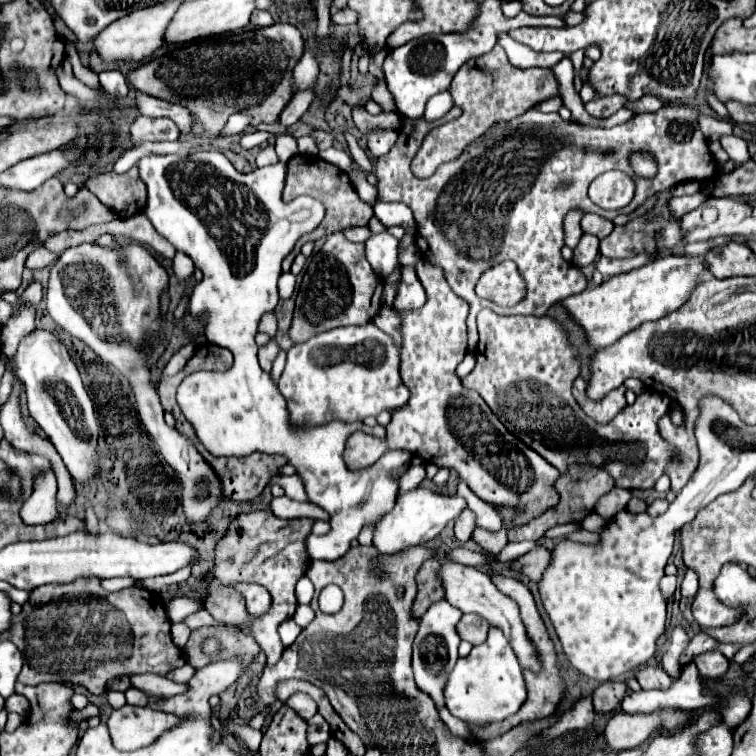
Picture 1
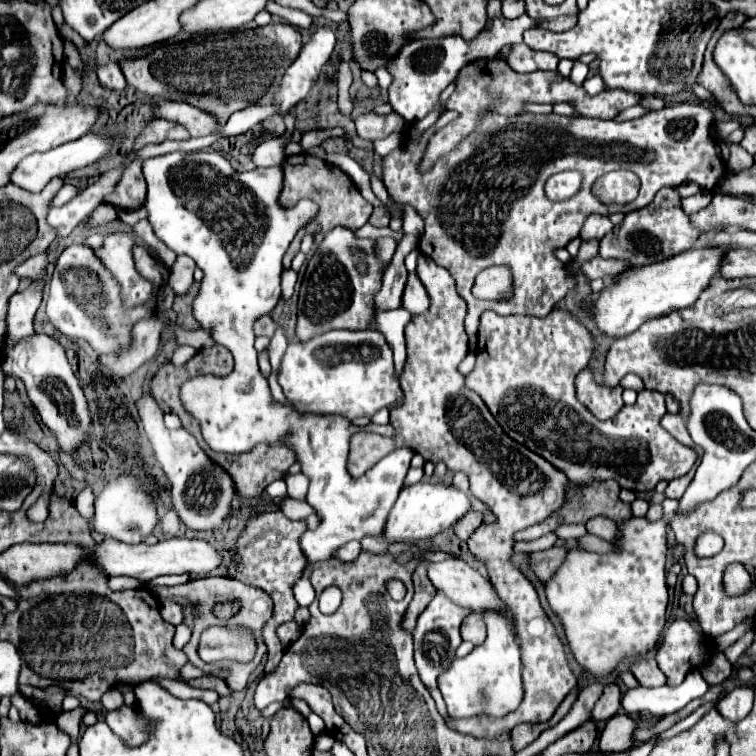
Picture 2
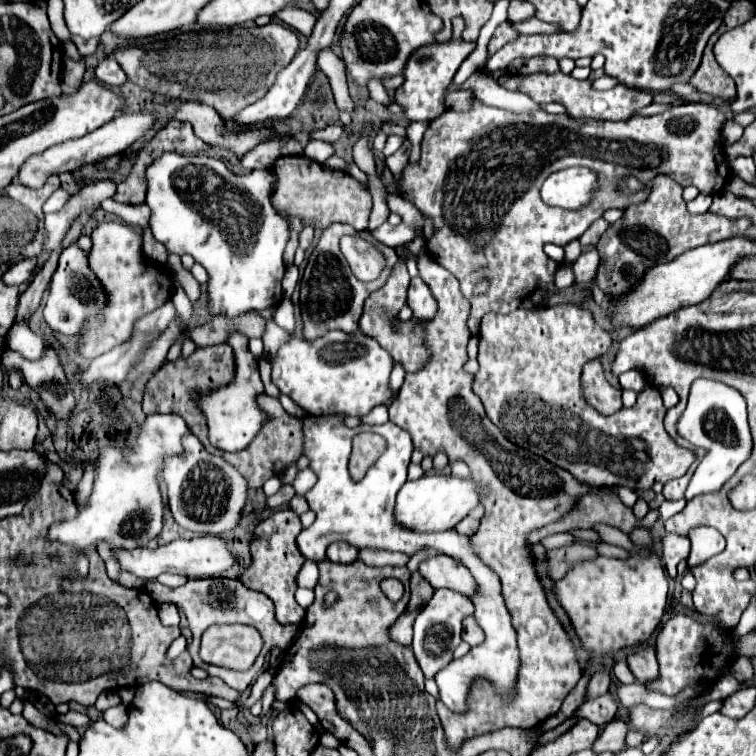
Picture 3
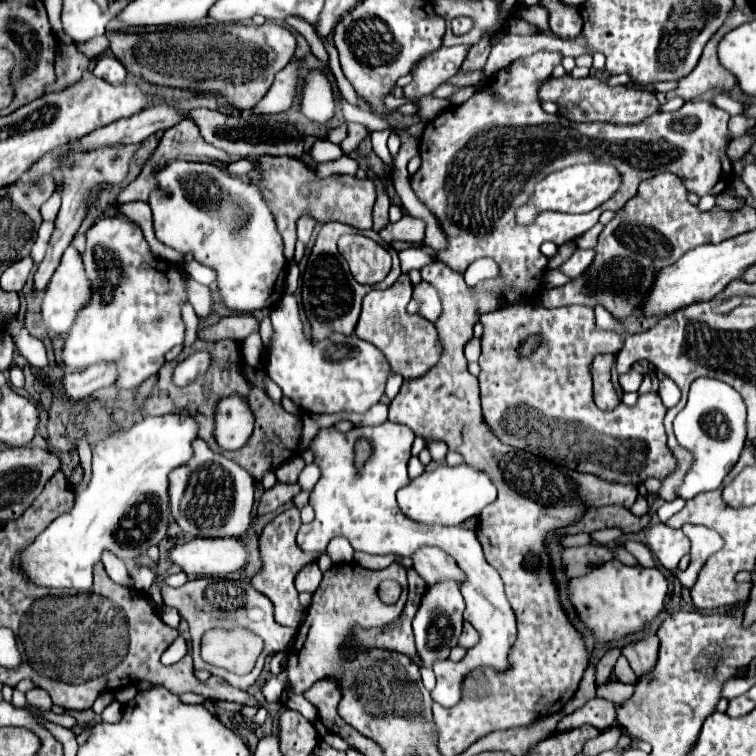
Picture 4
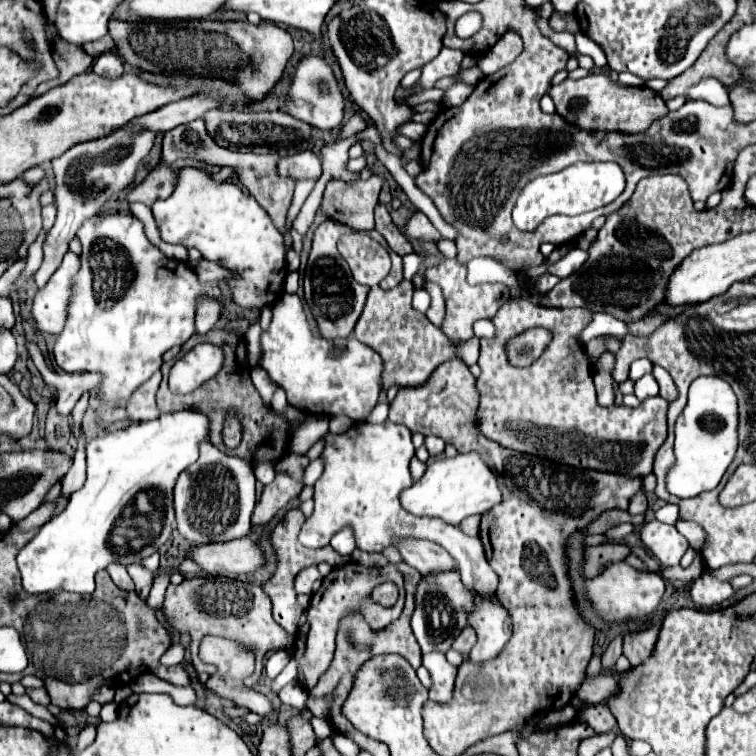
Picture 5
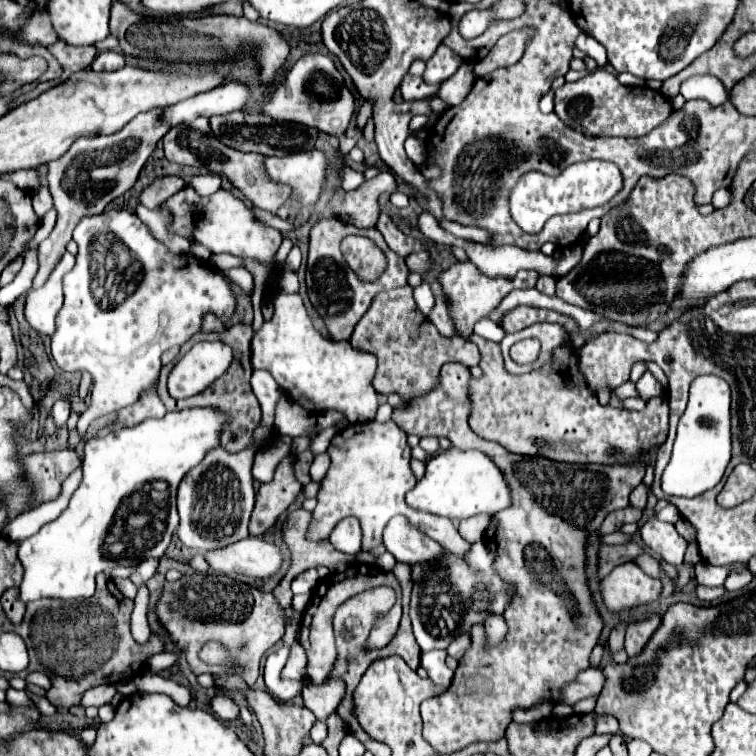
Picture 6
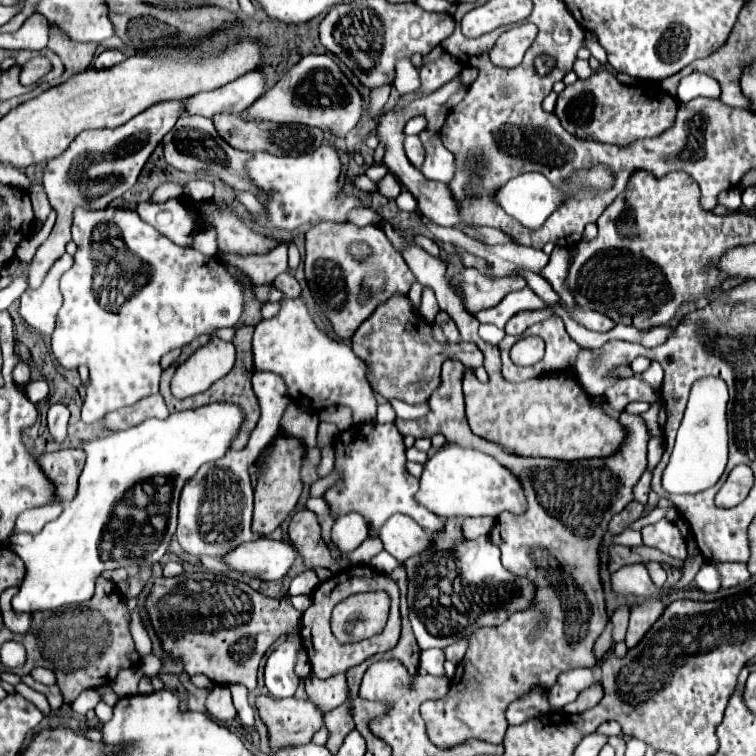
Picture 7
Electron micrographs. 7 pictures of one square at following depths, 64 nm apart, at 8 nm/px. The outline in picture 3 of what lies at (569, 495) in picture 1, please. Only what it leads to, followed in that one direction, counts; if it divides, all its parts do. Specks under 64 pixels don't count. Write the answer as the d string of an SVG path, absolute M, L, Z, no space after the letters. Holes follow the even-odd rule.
M584 496L584 498L580 498L580 502L574 506L574 510L566 516L566 518L562 518L560 522L556 522L556 524L548 524L548 526L544 526L544 528L540 528L540 530L536 530L536 532L532 532L530 534L530 540L536 544L536 542L540 542L542 538L546 538L546 536L552 536L552 534L558 534L558 532L572 532L572 530L578 530L578 528L594 528L596 524L606 524L606 526L614 526L614 528L618 528L618 530L622 530L624 534L630 534L634 528L638 528L638 526L646 526L646 528L650 528L654 522L656 522L656 518L658 518L658 510L650 510L648 508L648 504L646 504L646 500L638 500L636 504L634 504L634 508L626 508L620 500L616 500L616 498L610 498L608 502L602 502L600 498L596 498L596 496Z

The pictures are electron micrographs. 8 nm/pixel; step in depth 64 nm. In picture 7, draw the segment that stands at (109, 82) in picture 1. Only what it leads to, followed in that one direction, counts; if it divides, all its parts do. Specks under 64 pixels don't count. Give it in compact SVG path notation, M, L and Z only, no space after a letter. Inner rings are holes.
M102 50L98 56L96 56L96 60L94 60L94 68L96 70L106 70L106 68L112 68L112 66L116 66L116 64L120 64L122 60L124 60L126 56L120 52L120 50Z

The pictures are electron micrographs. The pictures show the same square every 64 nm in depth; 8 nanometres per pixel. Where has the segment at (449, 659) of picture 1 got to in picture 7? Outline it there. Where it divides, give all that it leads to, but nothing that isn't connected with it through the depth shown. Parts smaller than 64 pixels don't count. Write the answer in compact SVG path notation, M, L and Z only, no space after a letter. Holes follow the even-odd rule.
M448 518L444 532L432 536L432 548L416 558L398 562L376 554L370 560L370 566L384 574L390 574L400 564L406 566L408 574L408 618L420 650L444 648L456 640L470 638L476 628L498 626L508 616L528 610L536 598L536 584L532 584L532 580L518 578L502 566L500 548L492 538L464 538L456 518ZM446 552L448 556L440 556Z

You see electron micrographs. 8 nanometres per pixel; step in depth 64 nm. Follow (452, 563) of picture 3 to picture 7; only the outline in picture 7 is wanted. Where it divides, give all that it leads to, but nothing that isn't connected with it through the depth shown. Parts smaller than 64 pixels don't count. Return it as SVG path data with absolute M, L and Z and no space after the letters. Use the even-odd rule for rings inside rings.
M394 514L388 518L384 526L380 526L378 538L384 544L384 550L402 562L420 554L430 544L428 532L424 532L424 528L406 514Z

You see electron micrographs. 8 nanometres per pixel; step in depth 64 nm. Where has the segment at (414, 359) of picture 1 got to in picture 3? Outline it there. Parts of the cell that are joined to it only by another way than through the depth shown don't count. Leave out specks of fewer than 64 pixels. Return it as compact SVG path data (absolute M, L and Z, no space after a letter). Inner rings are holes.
M420 254L418 270L420 278L430 286L438 300L436 316L426 322L426 344L432 348L432 358L424 370L406 374L398 396L388 406L390 420L412 434L414 446L420 448L424 456L434 456L436 450L444 450L450 460L464 460L472 472L472 478L488 486L488 496L482 500L486 512L476 534L472 536L472 544L476 546L478 556L502 580L504 600L518 632L520 650L520 670L510 702L506 702L504 696L496 696L490 680L478 678L470 690L466 712L450 712L440 702L436 704L446 746L450 750L458 750L462 748L464 740L470 740L472 736L506 726L538 726L560 710L564 698L582 676L582 668L576 658L576 646L558 616L552 612L544 586L536 574L536 564L530 550L532 544L528 542L530 532L568 516L584 494L616 494L628 508L634 506L638 496L634 490L624 486L596 488L592 484L584 484L568 470L562 470L556 464L550 464L546 458L518 448L502 436L502 432L488 420L480 398L472 390L474 376L464 370L468 360L466 344L470 340L470 304L462 296L458 280L428 254Z

